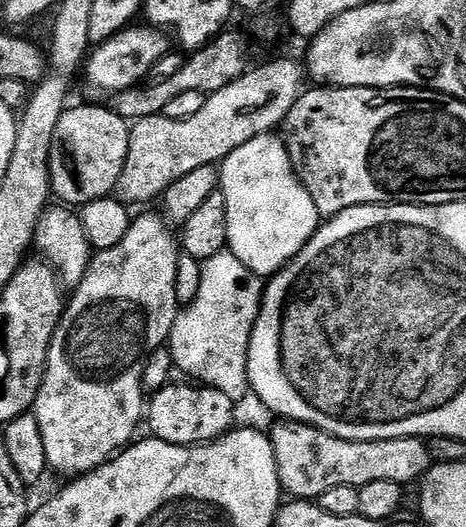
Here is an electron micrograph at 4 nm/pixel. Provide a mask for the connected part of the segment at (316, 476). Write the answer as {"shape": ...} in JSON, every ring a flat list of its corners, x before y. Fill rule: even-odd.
{"shape":[[277,420,267,430,267,437,273,445,281,489,293,500,320,500,327,488,360,488,375,480,395,480,395,484,404,487,408,482,424,479,431,465,428,445,419,438,348,442,306,422,288,420]]}

